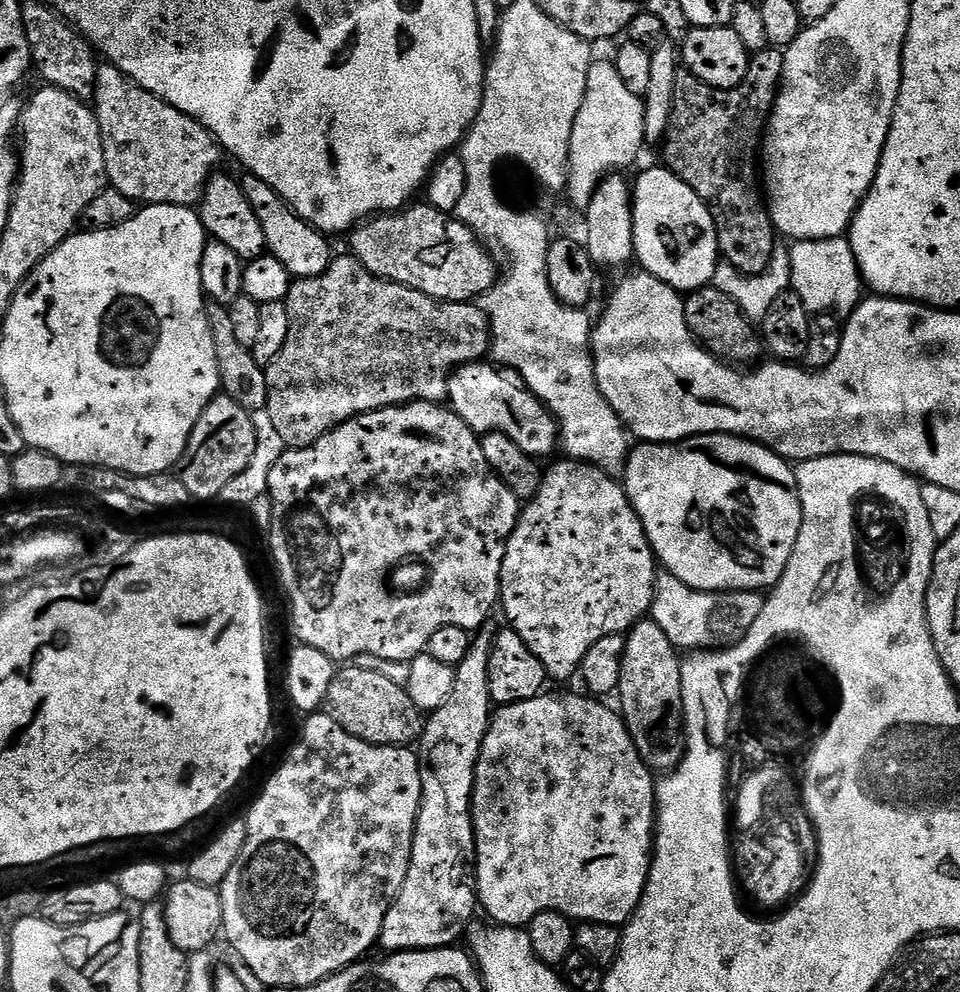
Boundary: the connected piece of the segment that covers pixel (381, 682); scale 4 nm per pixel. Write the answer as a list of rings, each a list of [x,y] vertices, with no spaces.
[[[341,667],[330,682],[323,707],[328,716],[342,726],[342,730],[354,738],[362,738],[362,742],[402,748],[415,745],[424,733],[425,713],[420,712],[414,702],[410,702],[407,687],[390,682],[390,678],[382,674],[374,674],[374,670]]]

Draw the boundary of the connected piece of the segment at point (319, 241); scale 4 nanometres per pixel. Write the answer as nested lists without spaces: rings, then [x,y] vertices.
[[[251,174],[245,177],[242,187],[246,202],[250,202],[254,215],[258,218],[258,226],[262,226],[262,234],[266,234],[270,255],[278,258],[278,262],[282,262],[282,266],[286,266],[286,270],[297,280],[314,278],[325,272],[334,259],[334,251],[328,245],[329,237],[314,225],[306,223],[276,191],[262,182],[262,178]]]

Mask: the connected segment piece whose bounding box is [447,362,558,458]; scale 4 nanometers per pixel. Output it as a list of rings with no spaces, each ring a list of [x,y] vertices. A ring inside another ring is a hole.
[[[491,363],[466,364],[453,372],[448,380],[447,403],[477,434],[494,431],[506,434],[506,438],[522,446],[526,454],[545,458],[558,448],[558,425],[552,411],[519,379]]]

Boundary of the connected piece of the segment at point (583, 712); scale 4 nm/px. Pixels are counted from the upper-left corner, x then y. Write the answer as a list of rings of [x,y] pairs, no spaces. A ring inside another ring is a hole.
[[[541,694],[530,698],[526,702],[514,702],[497,707],[492,714],[492,720],[488,723],[486,738],[482,742],[482,750],[478,754],[476,763],[476,777],[474,778],[474,790],[472,791],[472,821],[474,822],[474,834],[476,835],[476,898],[482,912],[489,916],[493,925],[501,928],[524,928],[538,914],[543,912],[560,912],[573,922],[586,924],[615,924],[623,926],[632,919],[636,907],[640,905],[642,894],[646,890],[648,875],[652,869],[652,853],[654,851],[654,833],[656,830],[656,780],[651,768],[640,757],[640,751],[634,746],[634,742],[628,733],[628,727],[624,724],[623,715],[615,707],[607,708],[607,703],[593,698],[591,695],[584,696],[548,696]]]

